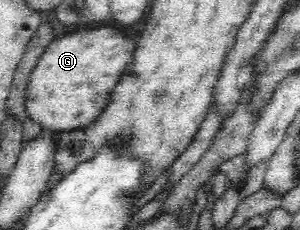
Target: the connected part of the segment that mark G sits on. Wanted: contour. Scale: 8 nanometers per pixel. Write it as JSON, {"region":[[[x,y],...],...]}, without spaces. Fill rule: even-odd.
{"region":[[[112,28],[82,30],[56,38],[29,75],[25,95],[27,116],[52,134],[90,126],[104,110],[120,70],[132,62],[132,50],[136,50],[136,42]]]}

